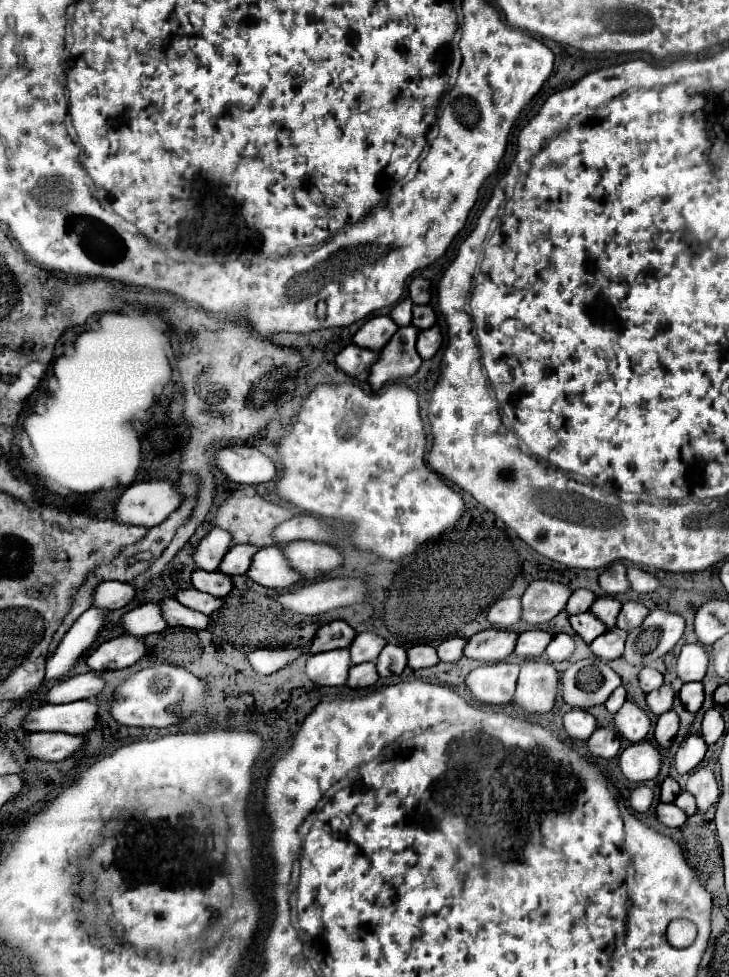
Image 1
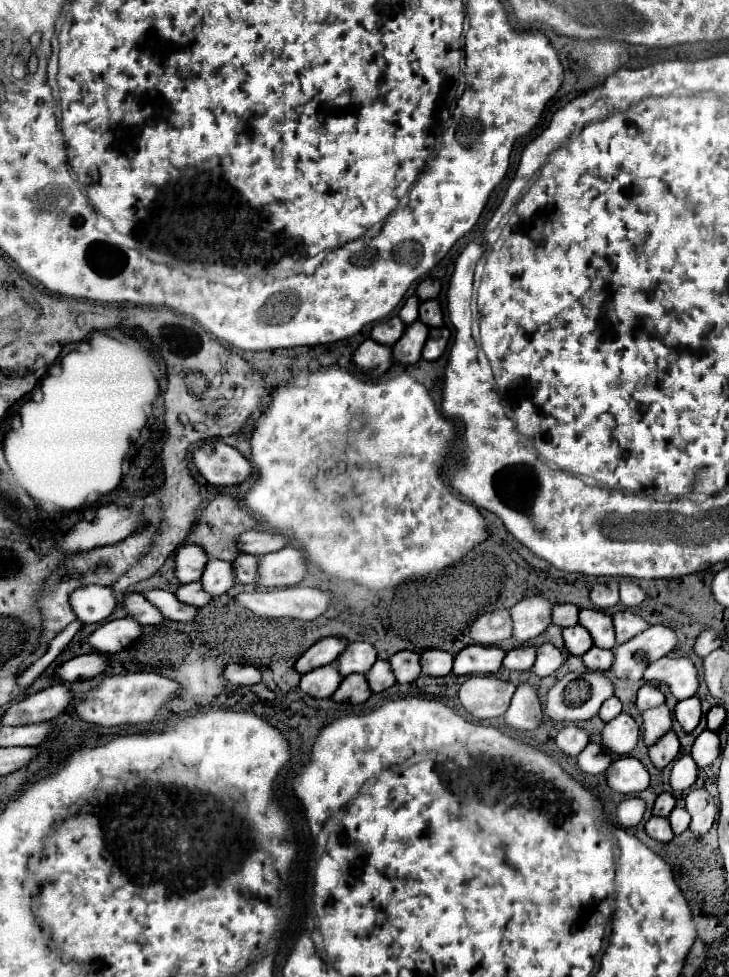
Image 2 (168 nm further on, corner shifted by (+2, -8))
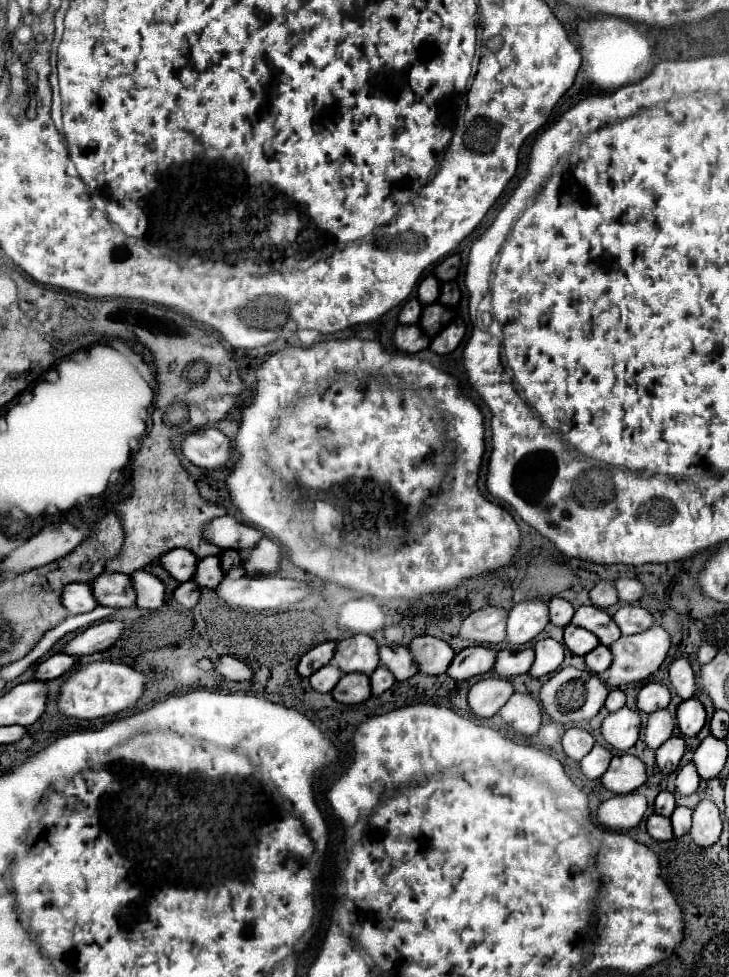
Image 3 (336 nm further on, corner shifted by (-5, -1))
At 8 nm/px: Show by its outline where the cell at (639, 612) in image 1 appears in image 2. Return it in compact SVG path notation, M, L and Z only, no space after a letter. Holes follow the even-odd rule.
M618 611L612 615L614 617L614 629L616 629L616 645L622 645L642 633L646 627L650 627L640 615L632 611Z

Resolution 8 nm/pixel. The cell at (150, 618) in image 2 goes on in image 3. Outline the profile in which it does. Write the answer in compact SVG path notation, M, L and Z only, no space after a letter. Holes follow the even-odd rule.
M101 572L93 578L91 590L101 606L135 608L135 592L131 588L131 578L127 574Z

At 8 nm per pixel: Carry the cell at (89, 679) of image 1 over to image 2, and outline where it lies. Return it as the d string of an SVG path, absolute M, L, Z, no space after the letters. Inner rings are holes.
M58 683L34 695L28 695L24 701L12 705L2 717L4 725L26 725L34 721L46 721L58 717L72 703L72 691Z

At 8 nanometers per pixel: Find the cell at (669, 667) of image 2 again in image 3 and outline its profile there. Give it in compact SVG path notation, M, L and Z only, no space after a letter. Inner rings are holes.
M677 658L671 666L669 666L669 682L675 688L675 692L687 700L693 696L695 692L695 674L691 670L691 664L687 658Z

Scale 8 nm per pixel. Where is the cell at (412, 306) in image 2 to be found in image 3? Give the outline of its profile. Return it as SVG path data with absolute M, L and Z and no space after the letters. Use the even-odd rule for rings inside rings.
M429 274L429 276L423 278L423 282L419 284L419 290L417 290L419 300L421 300L423 304L433 304L433 302L439 298L439 288L441 288L441 282L439 282L433 274Z

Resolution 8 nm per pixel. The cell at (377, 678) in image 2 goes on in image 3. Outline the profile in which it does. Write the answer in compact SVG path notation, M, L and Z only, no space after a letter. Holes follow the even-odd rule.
M379 666L373 674L371 674L371 694L373 696L379 696L383 694L385 690L389 690L391 686L395 684L395 678L391 676L391 672L383 666Z

